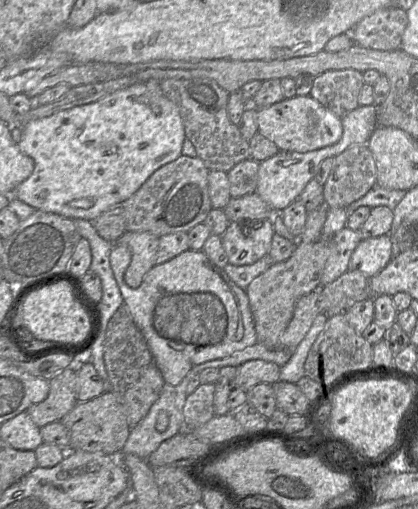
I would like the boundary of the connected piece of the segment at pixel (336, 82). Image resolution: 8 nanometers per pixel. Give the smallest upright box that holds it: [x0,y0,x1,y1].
[309,70,364,118]

